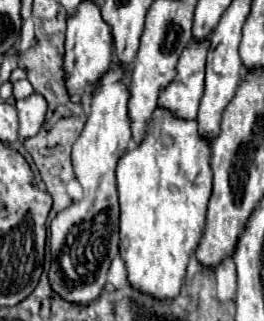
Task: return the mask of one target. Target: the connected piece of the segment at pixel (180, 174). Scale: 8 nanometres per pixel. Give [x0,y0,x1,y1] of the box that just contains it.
[117,106,211,300]

